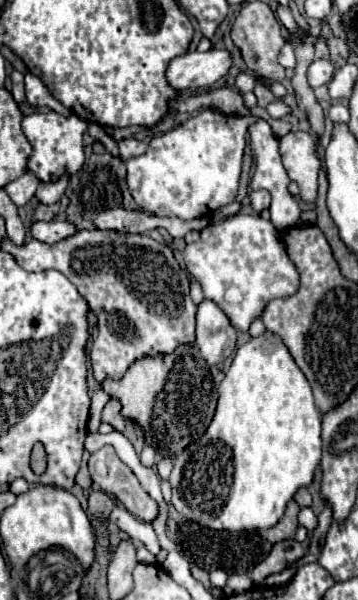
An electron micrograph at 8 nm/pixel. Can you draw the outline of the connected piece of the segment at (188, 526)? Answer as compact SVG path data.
M295 501L287 503L287 509L283 513L283 517L277 521L277 525L269 527L269 529L261 529L261 531L241 531L241 533L227 533L227 531L213 531L209 527L203 527L195 521L187 521L183 519L183 523L177 529L177 537L175 537L175 545L177 551L189 561L193 561L197 567L205 569L205 571L213 571L213 569L223 569L227 573L249 573L253 569L253 565L257 565L267 551L271 549L273 543L283 541L291 535L295 535L297 529L297 513L299 513L299 505Z

